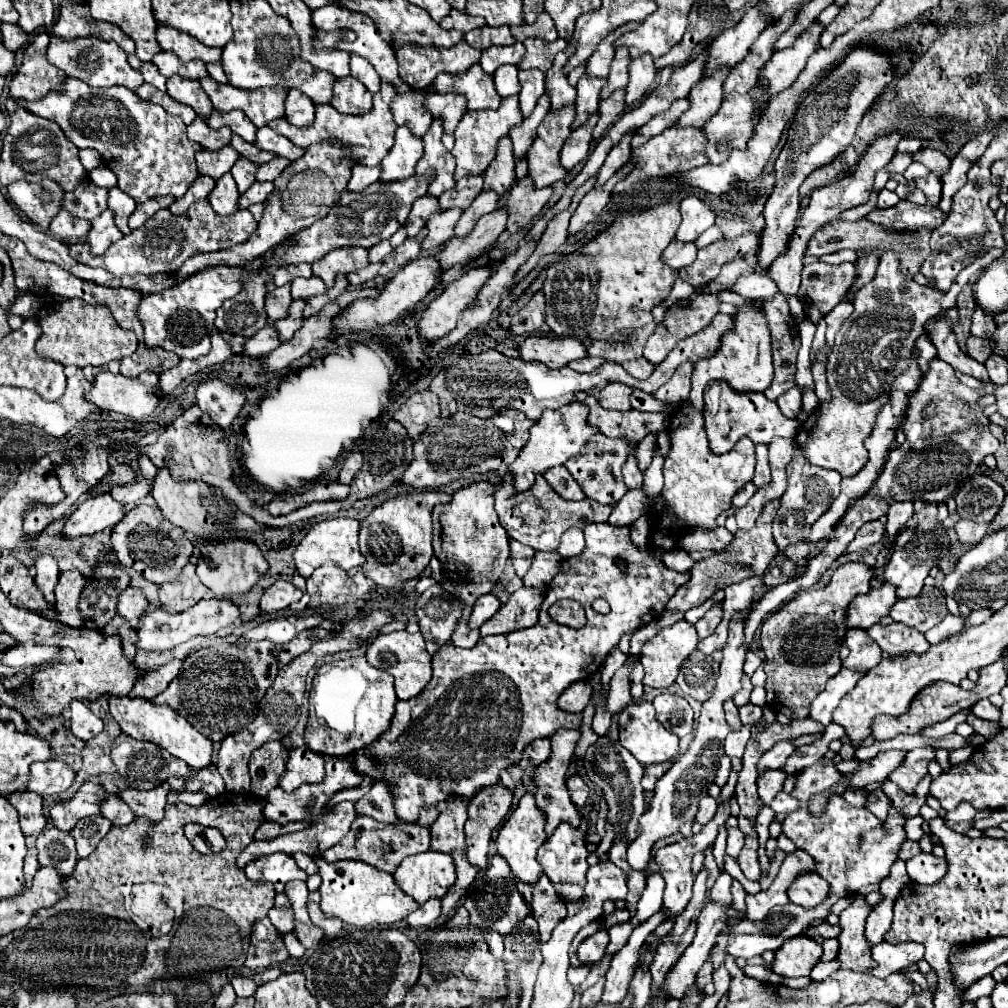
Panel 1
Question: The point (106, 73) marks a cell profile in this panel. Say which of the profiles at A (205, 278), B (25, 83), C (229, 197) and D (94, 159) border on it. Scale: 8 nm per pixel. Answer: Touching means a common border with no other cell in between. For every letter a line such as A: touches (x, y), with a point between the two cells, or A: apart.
A: apart
B: touches (49, 60)
C: apart
D: apart

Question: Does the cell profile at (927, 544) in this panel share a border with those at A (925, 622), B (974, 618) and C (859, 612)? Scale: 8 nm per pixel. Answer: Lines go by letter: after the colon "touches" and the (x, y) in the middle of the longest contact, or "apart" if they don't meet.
A: touches (913, 595)
B: apart
C: touches (892, 585)

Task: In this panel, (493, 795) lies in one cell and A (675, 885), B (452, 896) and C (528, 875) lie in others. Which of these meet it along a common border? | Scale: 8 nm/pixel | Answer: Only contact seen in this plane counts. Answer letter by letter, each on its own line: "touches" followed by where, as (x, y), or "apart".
A: apart
B: touches (470, 861)
C: touches (507, 815)

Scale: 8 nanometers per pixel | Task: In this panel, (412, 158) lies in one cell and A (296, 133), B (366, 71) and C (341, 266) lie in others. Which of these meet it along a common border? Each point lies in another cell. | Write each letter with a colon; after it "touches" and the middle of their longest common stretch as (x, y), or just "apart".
A: touches (391, 147)
B: apart
C: apart

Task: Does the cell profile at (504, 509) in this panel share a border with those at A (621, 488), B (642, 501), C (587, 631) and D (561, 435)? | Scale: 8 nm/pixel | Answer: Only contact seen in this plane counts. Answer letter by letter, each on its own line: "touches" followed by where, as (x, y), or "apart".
A: touches (599, 501)
B: touches (610, 513)
C: touches (594, 522)
D: touches (531, 485)

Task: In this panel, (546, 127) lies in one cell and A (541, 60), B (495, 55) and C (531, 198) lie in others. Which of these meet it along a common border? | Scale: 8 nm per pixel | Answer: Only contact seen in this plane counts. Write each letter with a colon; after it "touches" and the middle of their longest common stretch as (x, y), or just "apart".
A: apart
B: apart
C: touches (535, 185)

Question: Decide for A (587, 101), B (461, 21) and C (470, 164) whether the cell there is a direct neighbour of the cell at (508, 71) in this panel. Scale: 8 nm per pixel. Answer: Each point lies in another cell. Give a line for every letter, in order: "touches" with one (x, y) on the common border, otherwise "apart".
A: apart
B: apart
C: touches (509, 95)

